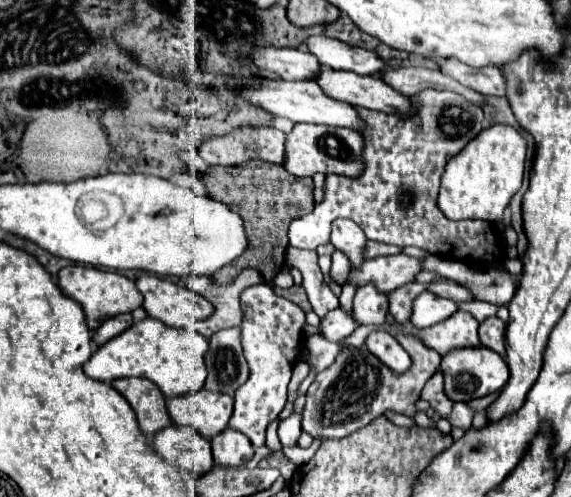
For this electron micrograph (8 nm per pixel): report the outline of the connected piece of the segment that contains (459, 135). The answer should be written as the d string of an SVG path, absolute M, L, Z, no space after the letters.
M428 89L418 99L418 109L412 115L386 115L370 109L360 109L360 117L366 123L362 133L364 137L364 163L366 171L358 179L348 179L340 175L326 175L326 195L324 201L314 207L312 213L298 217L290 223L290 245L296 249L316 249L318 245L328 243L330 223L338 217L352 219L370 241L398 245L398 247L422 247L444 259L462 259L476 265L498 267L502 269L504 247L498 243L498 231L486 221L448 221L436 205L440 175L450 157L460 153L464 145L482 131L484 113L480 107L466 101L462 95L452 91L434 91Z

